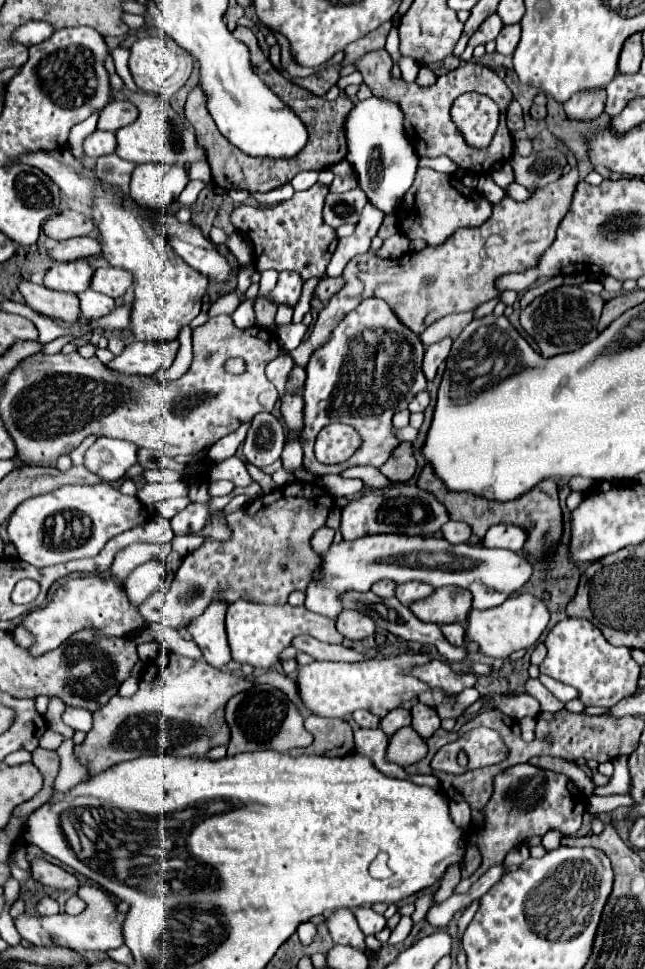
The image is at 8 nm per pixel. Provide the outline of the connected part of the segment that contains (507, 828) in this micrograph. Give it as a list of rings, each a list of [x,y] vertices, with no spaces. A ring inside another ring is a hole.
[[[517,764],[513,768],[507,768],[503,774],[495,778],[495,792],[489,800],[489,804],[483,808],[485,822],[481,828],[475,830],[469,842],[477,842],[483,854],[481,868],[467,880],[461,880],[455,888],[455,892],[467,892],[469,886],[479,880],[491,866],[501,864],[509,850],[515,846],[525,844],[531,836],[543,836],[547,830],[561,830],[563,834],[571,836],[579,830],[583,812],[587,808],[585,796],[579,792],[573,780],[569,780],[565,774],[553,774],[549,770],[531,766],[531,764]],[[553,776],[553,784],[549,786],[549,778]]]

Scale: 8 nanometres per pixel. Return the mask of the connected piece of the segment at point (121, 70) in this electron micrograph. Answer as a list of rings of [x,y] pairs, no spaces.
[[[115,48],[111,54],[113,54],[113,60],[115,60],[117,74],[121,76],[121,80],[123,80],[123,84],[125,84],[125,88],[127,88],[127,90],[131,90],[131,92],[137,92],[139,88],[135,86],[135,82],[133,82],[133,78],[131,78],[131,72],[129,72],[129,68],[127,68],[129,50],[125,50],[125,48]]]

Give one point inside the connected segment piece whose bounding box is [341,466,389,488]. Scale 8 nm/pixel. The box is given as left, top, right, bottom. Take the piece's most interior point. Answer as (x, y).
(371, 477)

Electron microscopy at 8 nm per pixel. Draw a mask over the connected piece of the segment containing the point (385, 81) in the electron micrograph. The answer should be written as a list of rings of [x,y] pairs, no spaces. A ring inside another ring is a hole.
[[[375,50],[375,52],[367,52],[365,56],[361,56],[361,60],[353,62],[353,66],[363,74],[365,84],[371,88],[373,96],[385,98],[385,100],[395,100],[395,104],[399,104],[401,112],[403,112],[403,126],[405,126],[405,134],[411,140],[411,144],[415,146],[419,156],[449,156],[461,170],[471,172],[471,174],[489,174],[489,170],[493,170],[495,164],[503,164],[511,158],[513,154],[513,138],[511,132],[505,124],[505,112],[507,106],[513,100],[511,90],[505,86],[505,82],[487,66],[483,64],[463,64],[457,70],[449,70],[445,74],[441,74],[437,78],[437,82],[429,88],[421,88],[415,82],[407,84],[403,80],[391,80],[391,56],[387,50]],[[465,92],[479,92],[485,94],[489,98],[493,98],[499,106],[501,106],[501,124],[499,130],[491,142],[489,148],[485,150],[473,150],[469,148],[469,144],[463,140],[463,136],[459,134],[459,130],[455,128],[455,124],[449,118],[449,108],[455,102],[457,96],[465,94]]]

